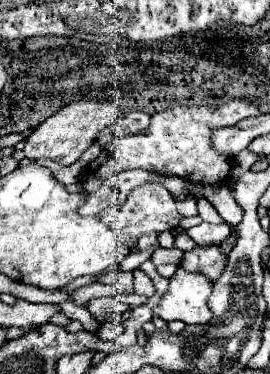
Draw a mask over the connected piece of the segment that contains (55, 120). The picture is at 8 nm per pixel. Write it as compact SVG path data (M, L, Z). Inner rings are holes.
M75 100L67 106L63 106L59 112L49 116L43 124L33 130L29 140L25 142L25 158L37 160L37 158L49 158L53 162L59 162L63 166L71 166L81 158L81 154L95 142L97 134L113 126L119 118L119 106L115 102L97 102L97 100Z

